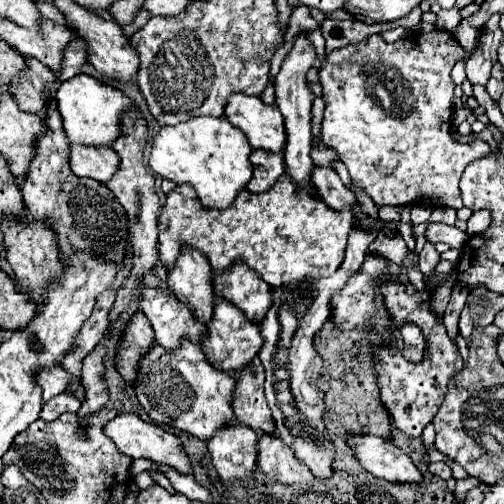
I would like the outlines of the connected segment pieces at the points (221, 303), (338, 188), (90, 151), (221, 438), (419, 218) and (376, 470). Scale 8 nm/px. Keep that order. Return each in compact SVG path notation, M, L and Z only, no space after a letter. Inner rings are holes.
M214 297L214 313L212 319L206 323L206 337L200 343L206 359L214 367L222 371L240 371L258 355L262 343L264 341L260 335L260 327L256 323L252 323L246 315L242 315L242 311L234 307L230 301Z
M314 165L310 173L310 183L316 187L320 199L332 209L356 207L356 203L352 203L352 191L348 191L348 187L342 183L342 179L332 167Z
M70 143L70 169L78 177L106 183L118 169L118 155L110 147L88 147Z
M230 421L208 439L212 465L224 483L240 481L256 467L258 435L238 421Z
M412 207L412 213L410 213L412 225L418 225L418 223L428 223L430 213L432 213L432 209L430 209L430 207Z
M360 433L360 435L348 435L346 445L352 449L356 461L374 477L392 483L404 483L404 481L414 483L422 479L412 459L402 449L392 445L392 441L388 439Z

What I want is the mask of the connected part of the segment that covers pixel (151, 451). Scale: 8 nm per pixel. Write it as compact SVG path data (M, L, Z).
M122 413L122 415L118 415L116 419L112 419L112 423L108 423L108 427L106 427L104 433L108 437L112 437L112 441L118 447L118 451L122 451L124 455L128 455L132 459L150 459L150 461L156 461L160 465L168 465L170 469L174 469L180 475L194 475L194 469L190 465L190 459L188 459L188 455L184 451L184 445L180 441L180 437L176 437L176 435L160 429L154 423L142 421L134 413Z

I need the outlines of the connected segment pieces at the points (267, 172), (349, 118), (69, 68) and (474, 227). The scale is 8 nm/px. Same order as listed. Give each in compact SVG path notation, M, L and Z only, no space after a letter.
M254 149L250 153L252 161L252 179L246 183L246 189L250 193L262 193L276 183L276 179L284 173L284 157L282 153L270 153L270 151L260 151Z
M432 31L432 33L416 33L412 37L404 37L398 39L394 43L386 43L382 39L382 35L370 35L368 39L364 39L362 43L356 45L346 45L342 49L332 51L326 61L322 63L322 67L318 69L318 81L322 85L322 99L326 103L324 109L324 119L322 119L322 141L326 147L334 149L340 157L340 161L348 167L348 173L352 177L352 183L360 183L360 187L364 187L364 191L368 191L368 195L372 197L372 201L376 201L378 207L382 205L430 205L430 207L452 207L452 209L462 209L462 197L460 197L460 189L458 189L458 181L464 173L464 167L484 155L490 153L490 147L486 141L472 141L466 145L460 145L456 141L452 141L450 137L450 117L452 117L452 93L454 93L454 81L450 79L450 71L454 67L454 63L458 59L464 59L464 49L460 47L460 43L456 43L456 39L448 33L448 31Z
M72 39L64 47L62 65L60 65L60 71L56 73L56 83L62 83L62 81L78 75L84 63L86 63L86 53L84 53L84 47L82 47L82 39Z
M480 209L476 211L470 219L468 219L468 235L478 235L484 233L492 223L492 213L488 209Z

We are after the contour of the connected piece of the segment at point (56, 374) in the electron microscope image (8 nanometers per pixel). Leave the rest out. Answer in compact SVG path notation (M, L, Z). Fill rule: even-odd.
M40 367L36 373L36 385L42 389L42 399L48 401L64 391L68 385L68 373L62 367Z

